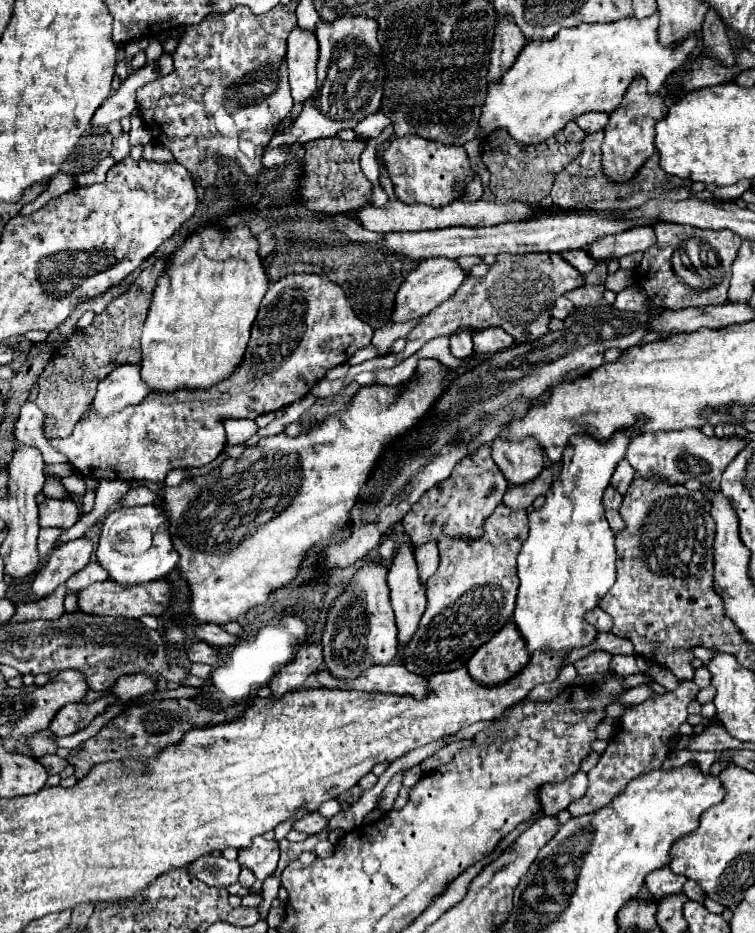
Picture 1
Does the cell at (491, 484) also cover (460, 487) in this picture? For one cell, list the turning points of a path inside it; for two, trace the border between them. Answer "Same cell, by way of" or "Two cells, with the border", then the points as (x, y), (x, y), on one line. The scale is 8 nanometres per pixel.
Same cell, by way of (476, 481)

